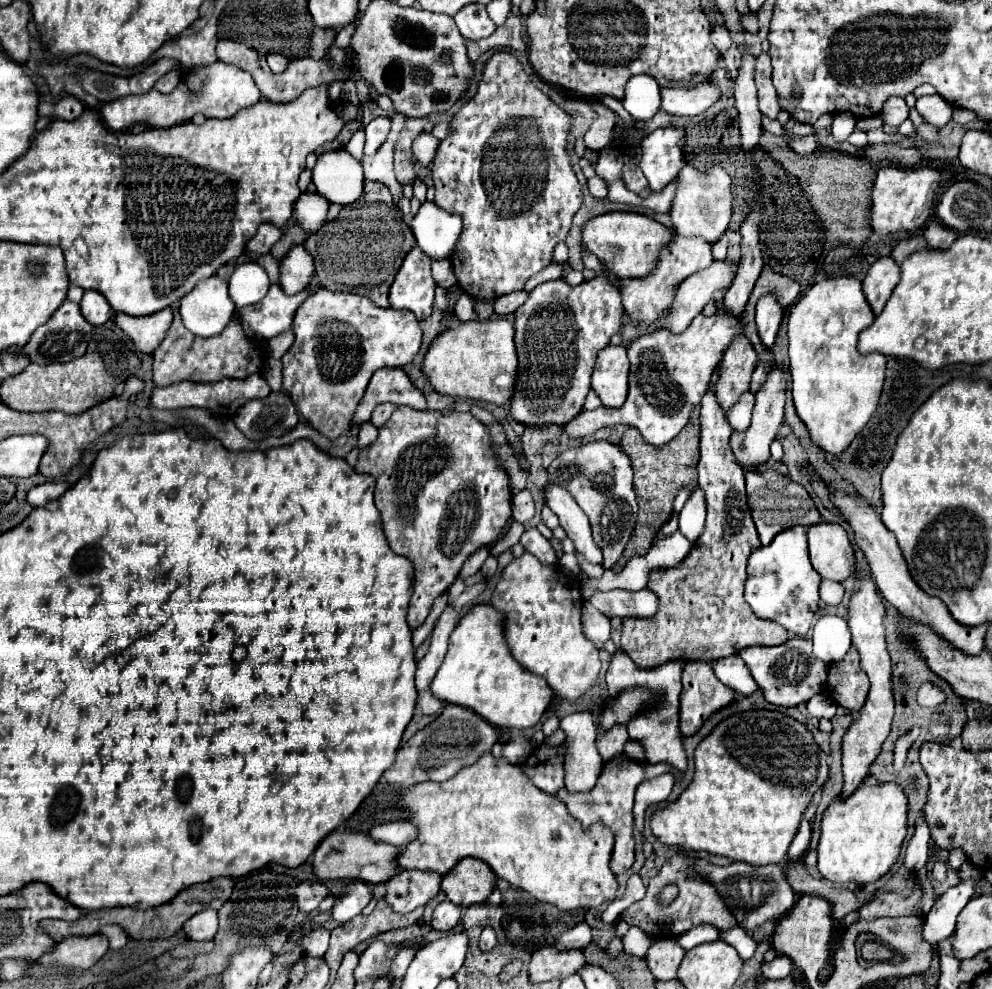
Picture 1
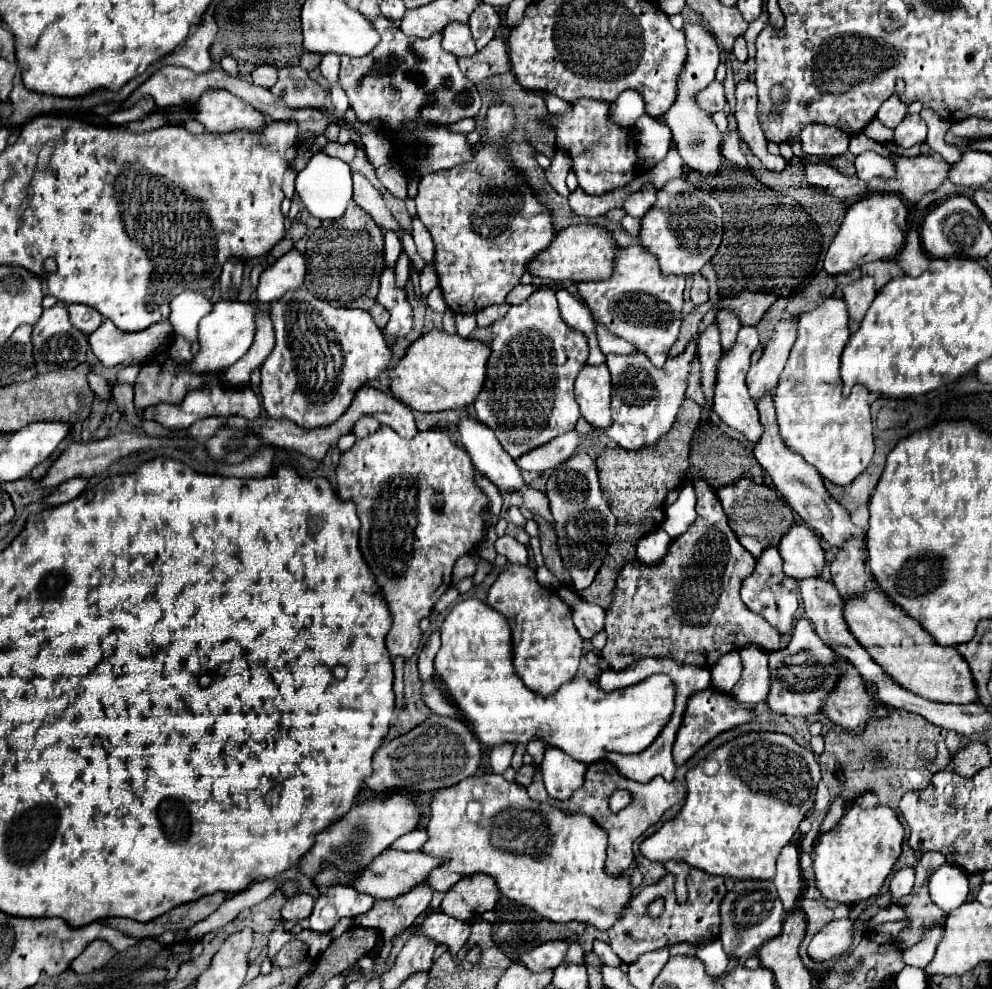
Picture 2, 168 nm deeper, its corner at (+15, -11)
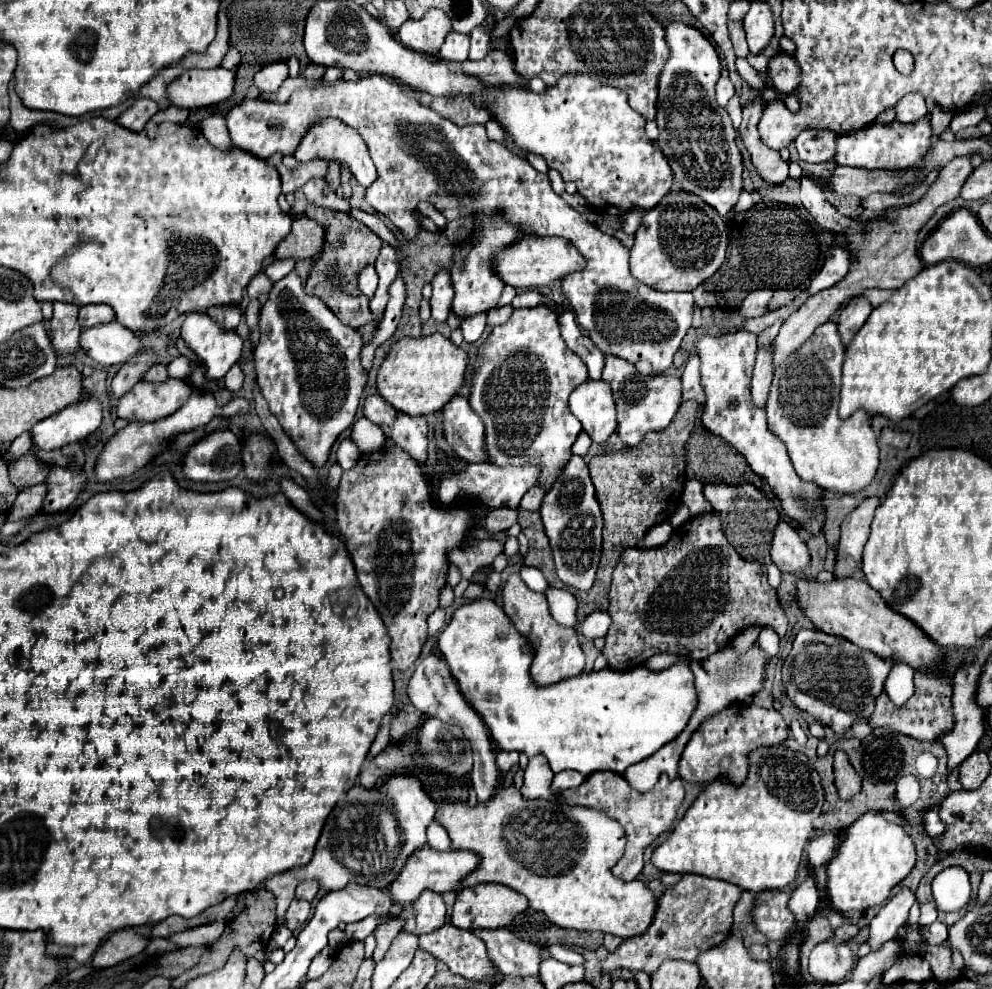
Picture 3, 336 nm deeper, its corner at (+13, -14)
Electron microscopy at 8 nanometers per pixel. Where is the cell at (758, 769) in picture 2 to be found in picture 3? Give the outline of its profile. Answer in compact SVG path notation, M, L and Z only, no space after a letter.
M761 746L749 754L749 774L743 784L735 786L725 778L717 778L699 792L697 800L691 804L667 840L655 848L651 862L661 872L701 874L731 882L751 892L781 890L797 876L803 846L811 836L813 820L821 814L823 802L821 776L803 752L787 746Z

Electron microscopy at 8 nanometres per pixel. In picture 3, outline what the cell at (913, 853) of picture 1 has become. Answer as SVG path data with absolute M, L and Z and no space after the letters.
M901 888L881 910L879 914L871 920L869 924L869 944L871 950L877 950L883 942L895 938L895 932L901 924L907 922L909 918L909 908L915 902L915 892L909 888Z

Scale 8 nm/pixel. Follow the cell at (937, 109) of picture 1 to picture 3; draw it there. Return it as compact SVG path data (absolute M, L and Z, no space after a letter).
M921 118L911 124L891 122L887 126L873 124L865 130L857 130L851 134L843 134L837 138L837 154L835 162L839 166L857 166L857 168L889 168L889 170L905 170L921 164L923 154L929 150L931 142L931 124L929 118Z

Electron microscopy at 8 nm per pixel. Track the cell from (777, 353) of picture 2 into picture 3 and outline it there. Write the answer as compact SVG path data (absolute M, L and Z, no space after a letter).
M967 156L953 158L947 166L941 168L935 182L929 184L929 188L921 196L921 200L917 200L905 208L887 208L883 218L875 218L867 226L861 222L859 216L855 216L855 218L843 216L825 198L825 188L815 178L803 176L801 178L801 202L803 202L803 206L813 214L813 218L817 220L817 224L823 230L847 236L847 240L849 240L847 248L853 252L855 260L851 264L847 278L843 278L839 284L835 284L827 290L821 290L819 294L815 294L811 298L807 298L807 302L803 306L799 306L783 322L779 334L773 342L773 368L779 366L779 362L787 360L787 356L791 356L795 350L799 350L799 346L803 346L803 342L815 332L815 328L819 324L827 322L853 296L861 296L865 288L873 288L873 286L875 288L899 288L899 286L907 284L911 278L915 278L923 270L921 260L917 256L917 234L919 234L921 226L933 216L933 212L941 204L959 196L959 190L961 190L963 182L967 180L967 176L971 174L971 170L973 170L973 166L971 166Z

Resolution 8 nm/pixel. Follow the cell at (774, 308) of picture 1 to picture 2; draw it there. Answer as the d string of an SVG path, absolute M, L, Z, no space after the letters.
M755 327L739 329L735 343L731 345L731 349L723 351L723 355L717 363L717 381L715 381L715 393L713 393L713 411L717 413L717 417L731 429L743 433L745 439L751 443L757 443L763 435L763 425L759 423L759 413L757 413L755 401L751 399L751 395L747 391L747 383L745 383L745 375L751 367L751 353L755 351L757 343L759 343L759 337L757 337Z

